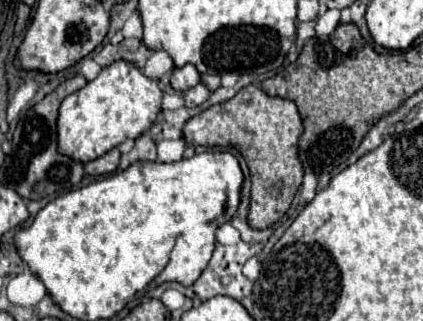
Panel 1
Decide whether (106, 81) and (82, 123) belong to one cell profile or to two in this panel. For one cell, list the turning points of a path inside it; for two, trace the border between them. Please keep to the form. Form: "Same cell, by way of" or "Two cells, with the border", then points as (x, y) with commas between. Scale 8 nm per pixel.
Same cell, by way of (103, 90), (93, 97), (87, 124)

